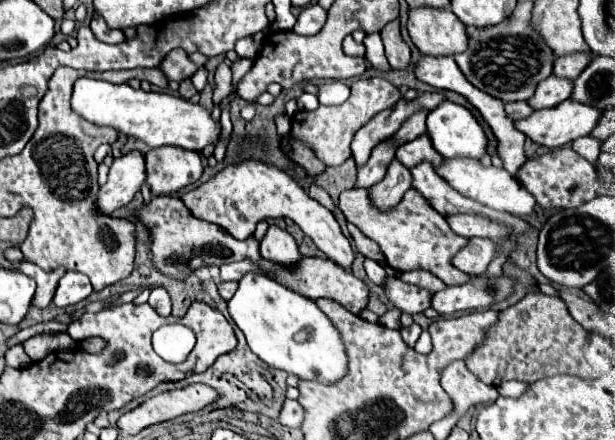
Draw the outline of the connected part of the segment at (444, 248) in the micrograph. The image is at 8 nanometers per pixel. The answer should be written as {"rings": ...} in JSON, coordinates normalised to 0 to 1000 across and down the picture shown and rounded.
{"rings":[[[577,427],[577,432],[558,436],[551,450],[551,468],[554,468],[564,505],[577,509],[597,541],[610,545],[620,559],[629,605],[636,605],[649,618],[688,609],[688,614],[714,627],[714,636],[720,636],[724,645],[753,645],[763,636],[763,627],[750,623],[733,600],[733,586],[759,555],[759,545],[753,536],[743,536],[730,518],[724,491],[714,486],[711,477],[704,477],[698,459],[678,432],[672,432],[672,427],[662,432],[652,459],[626,486],[613,482],[603,468],[593,427]]]}

